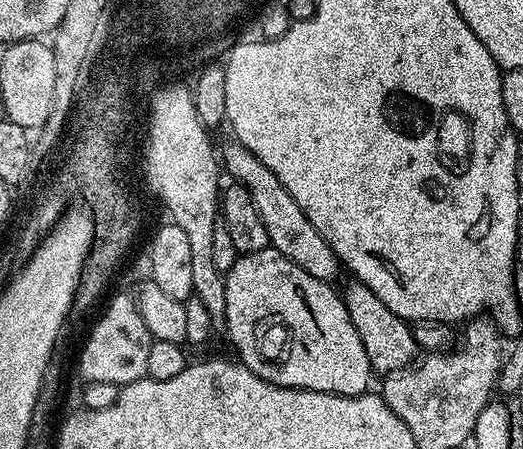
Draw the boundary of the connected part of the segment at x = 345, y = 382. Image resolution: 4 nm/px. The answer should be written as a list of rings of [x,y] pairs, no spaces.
[[[272,247],[254,253],[242,253],[236,263],[224,274],[225,319],[223,328],[229,332],[229,341],[237,348],[240,364],[246,365],[255,375],[292,389],[310,389],[357,397],[370,388],[371,370],[363,339],[347,315],[342,294],[333,290],[328,281],[307,275],[303,267],[291,263],[287,255]]]

